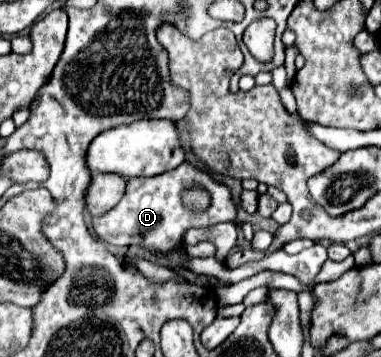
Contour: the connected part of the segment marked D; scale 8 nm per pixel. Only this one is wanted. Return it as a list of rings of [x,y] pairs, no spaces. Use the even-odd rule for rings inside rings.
[[[182,163],[180,167],[164,175],[156,175],[148,179],[130,179],[126,183],[126,193],[120,199],[120,203],[112,207],[106,215],[94,217],[92,227],[102,241],[116,247],[142,245],[154,251],[170,251],[176,245],[182,245],[182,237],[190,227],[208,227],[222,221],[236,221],[236,209],[238,205],[230,199],[228,187],[216,183],[214,179],[210,179],[208,173],[194,169],[190,163]],[[192,187],[202,187],[210,193],[208,209],[196,213],[182,203],[182,191]]]

